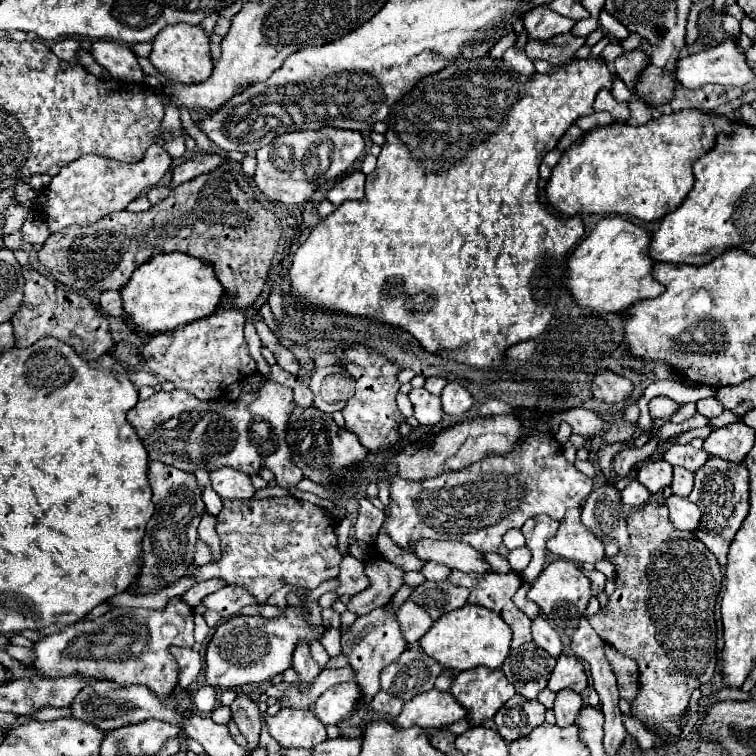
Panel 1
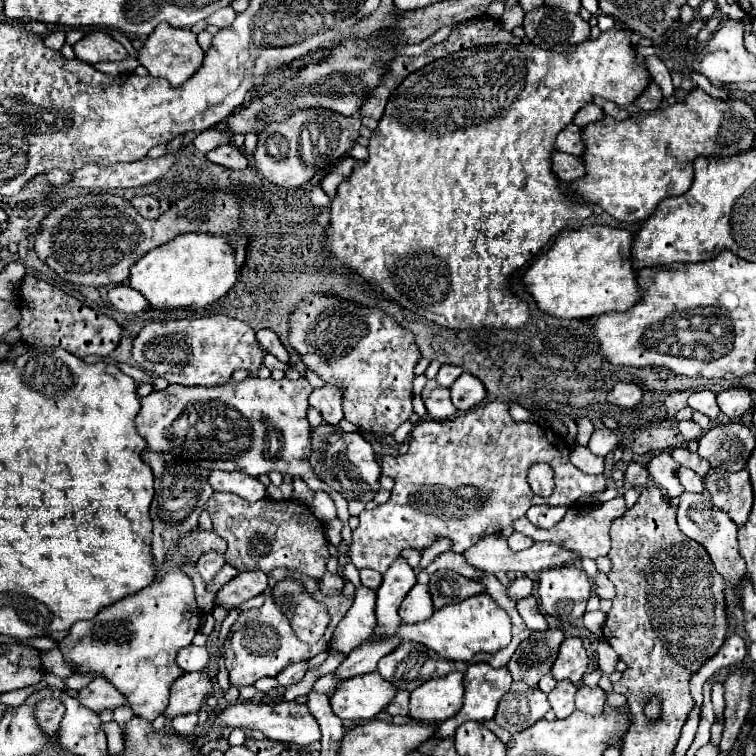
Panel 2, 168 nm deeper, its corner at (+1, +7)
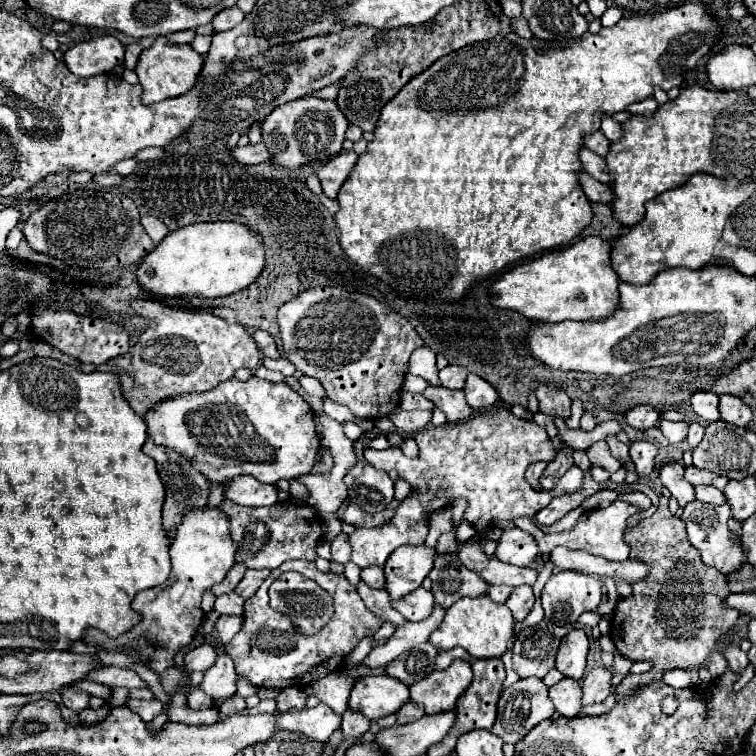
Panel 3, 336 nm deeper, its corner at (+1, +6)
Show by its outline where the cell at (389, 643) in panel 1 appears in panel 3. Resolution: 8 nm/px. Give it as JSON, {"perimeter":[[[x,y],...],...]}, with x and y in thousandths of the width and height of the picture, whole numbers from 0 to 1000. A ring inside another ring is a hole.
{"perimeter":[[[533,721],[522,726],[522,731],[517,731],[509,745],[509,779],[515,782],[520,795],[557,776],[557,769],[573,753],[575,731],[575,724],[565,721]]]}

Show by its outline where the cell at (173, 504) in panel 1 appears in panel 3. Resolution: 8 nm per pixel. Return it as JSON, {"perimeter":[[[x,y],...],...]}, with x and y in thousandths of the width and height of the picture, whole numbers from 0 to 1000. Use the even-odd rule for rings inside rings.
{"perimeter":[[[200,581],[192,583],[189,599],[208,610],[208,620],[210,620],[213,636],[216,636],[218,649],[221,649],[218,671],[216,671],[216,687],[218,687],[216,694],[224,705],[229,705],[231,697],[239,692],[242,679],[247,679],[253,673],[261,673],[261,671],[269,671],[274,665],[274,657],[276,657],[276,644],[274,642],[276,642],[276,636],[261,620],[255,620],[255,615],[245,604],[239,604],[229,594],[216,594],[216,591],[205,589]]]}

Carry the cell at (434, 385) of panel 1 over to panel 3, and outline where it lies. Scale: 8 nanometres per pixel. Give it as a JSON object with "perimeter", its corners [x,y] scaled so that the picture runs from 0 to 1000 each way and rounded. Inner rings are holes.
{"perimeter":[[[591,483],[589,488],[581,491],[583,509],[591,515],[612,515],[618,496],[620,496],[620,491],[607,483]]]}

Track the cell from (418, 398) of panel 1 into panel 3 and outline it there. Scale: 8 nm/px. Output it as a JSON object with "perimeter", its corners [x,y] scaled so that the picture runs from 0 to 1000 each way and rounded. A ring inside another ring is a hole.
{"perimeter":[[[565,512],[560,517],[560,522],[565,528],[570,528],[594,554],[594,560],[607,560],[607,557],[618,557],[626,549],[626,541],[618,536],[612,517],[597,517],[597,515],[570,515]]]}

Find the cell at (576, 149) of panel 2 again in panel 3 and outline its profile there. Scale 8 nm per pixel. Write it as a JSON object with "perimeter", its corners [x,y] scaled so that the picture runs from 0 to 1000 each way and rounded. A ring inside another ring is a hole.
{"perimeter":[[[776,194],[769,197],[766,208],[769,208],[769,216],[771,216],[771,224],[774,224],[782,234],[787,234],[790,239],[795,239],[795,242],[800,242],[800,245],[808,242],[808,234],[806,234],[806,226],[803,226],[803,216],[800,216],[800,210],[795,210],[792,205],[782,202]]]}

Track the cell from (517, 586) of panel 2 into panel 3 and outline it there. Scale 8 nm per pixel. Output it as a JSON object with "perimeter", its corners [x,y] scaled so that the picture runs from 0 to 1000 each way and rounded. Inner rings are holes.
{"perimeter":[[[647,774],[644,787],[647,787],[655,798],[668,798],[671,790],[676,787],[676,782],[679,782],[679,776],[673,776],[673,774]]]}

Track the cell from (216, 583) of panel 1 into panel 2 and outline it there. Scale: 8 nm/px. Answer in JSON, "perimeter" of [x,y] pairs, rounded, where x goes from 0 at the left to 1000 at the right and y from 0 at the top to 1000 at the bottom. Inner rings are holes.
{"perimeter":[[[298,746],[292,754],[290,754],[290,759],[274,772],[274,780],[279,780],[279,783],[287,783],[295,772],[300,772],[303,767],[308,767],[313,762],[313,754],[308,751],[308,749],[303,749],[303,746]]]}

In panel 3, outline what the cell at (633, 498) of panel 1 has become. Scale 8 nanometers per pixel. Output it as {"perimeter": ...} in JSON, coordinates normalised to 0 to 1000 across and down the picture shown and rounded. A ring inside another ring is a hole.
{"perimeter":[[[837,583],[835,594],[832,594],[832,602],[840,612],[840,620],[843,620],[845,631],[856,631],[864,623],[864,607],[869,602],[869,594],[872,591],[861,583]]]}

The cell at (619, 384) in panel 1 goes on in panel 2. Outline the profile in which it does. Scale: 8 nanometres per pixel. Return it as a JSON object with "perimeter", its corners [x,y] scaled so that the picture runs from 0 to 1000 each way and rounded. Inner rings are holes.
{"perimeter":[[[816,505],[806,519],[803,519],[803,532],[816,534],[821,540],[837,540],[848,532],[851,516],[837,508],[837,505]]]}

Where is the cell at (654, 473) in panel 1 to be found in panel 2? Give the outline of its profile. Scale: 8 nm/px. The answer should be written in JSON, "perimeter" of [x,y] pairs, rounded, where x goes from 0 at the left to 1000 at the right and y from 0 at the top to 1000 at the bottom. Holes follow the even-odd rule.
{"perimeter":[[[874,598],[872,603],[864,603],[856,614],[861,638],[872,643],[882,656],[898,656],[903,651],[903,643],[896,635],[896,622],[898,614],[893,614],[885,598]]]}

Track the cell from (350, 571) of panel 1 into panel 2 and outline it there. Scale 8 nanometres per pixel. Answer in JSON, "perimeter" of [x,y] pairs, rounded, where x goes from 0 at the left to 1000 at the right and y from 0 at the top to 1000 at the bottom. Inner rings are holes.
{"perimeter":[[[475,754],[475,762],[478,762],[478,772],[491,780],[499,780],[504,772],[504,759],[496,754]]]}

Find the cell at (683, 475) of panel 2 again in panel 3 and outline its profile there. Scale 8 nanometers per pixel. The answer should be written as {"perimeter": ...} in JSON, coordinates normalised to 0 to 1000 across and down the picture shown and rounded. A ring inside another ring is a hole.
{"perimeter":[[[925,642],[925,647],[919,647],[919,655],[922,655],[922,660],[927,665],[935,665],[935,668],[959,668],[962,665],[956,649],[951,649],[951,647],[940,644],[940,642],[935,642],[935,644]]]}

